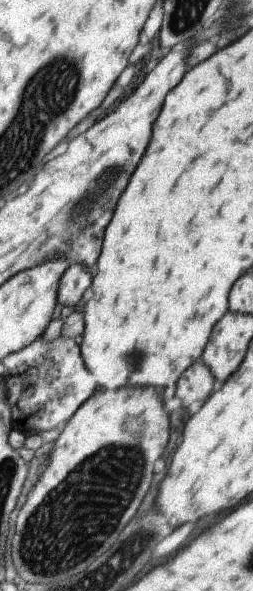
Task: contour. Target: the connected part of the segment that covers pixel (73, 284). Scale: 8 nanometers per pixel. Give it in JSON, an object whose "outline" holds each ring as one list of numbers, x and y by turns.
{"outline":[[71,264,59,276,56,302,64,306,76,307,84,297,84,290,91,286,92,273,82,265]]}

